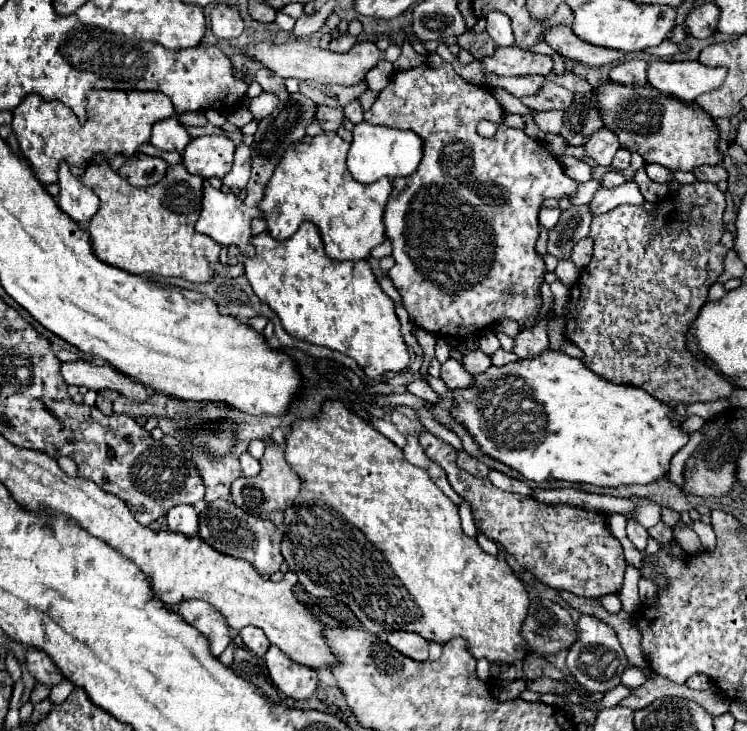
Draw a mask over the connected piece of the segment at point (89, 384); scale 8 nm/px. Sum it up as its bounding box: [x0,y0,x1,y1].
[62,360,150,402]

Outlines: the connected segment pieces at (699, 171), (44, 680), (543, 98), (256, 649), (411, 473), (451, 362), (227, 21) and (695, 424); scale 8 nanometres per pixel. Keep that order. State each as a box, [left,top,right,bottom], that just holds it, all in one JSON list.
[[694,166,728,182],[26,648,62,688],[522,80,574,112],[240,626,270,656],[282,402,530,664],[440,358,472,390],[210,4,242,38],[680,416,704,434]]

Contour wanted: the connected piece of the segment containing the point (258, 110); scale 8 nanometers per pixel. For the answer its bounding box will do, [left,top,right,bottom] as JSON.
[250,92,278,120]

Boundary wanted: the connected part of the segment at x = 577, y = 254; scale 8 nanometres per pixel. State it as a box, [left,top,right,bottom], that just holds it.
[572,238,594,270]

